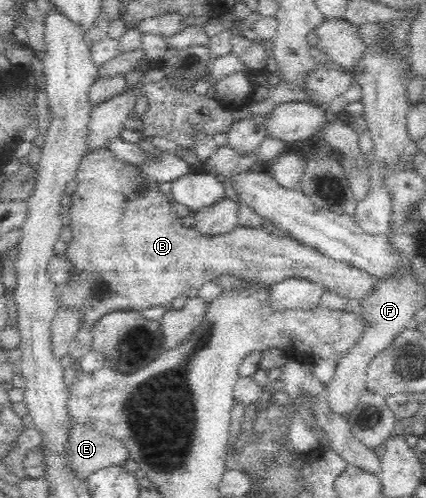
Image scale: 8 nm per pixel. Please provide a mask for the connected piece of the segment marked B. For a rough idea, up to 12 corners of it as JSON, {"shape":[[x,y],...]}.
{"shape":[[112,149],[79,162],[58,306],[89,331],[168,309],[221,275],[321,282],[378,278],[237,224],[206,236]]}

